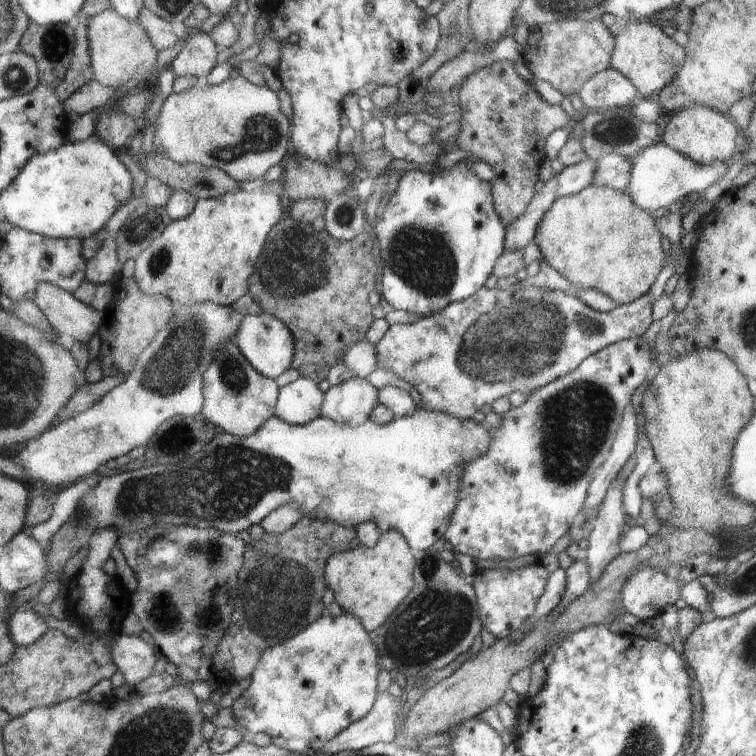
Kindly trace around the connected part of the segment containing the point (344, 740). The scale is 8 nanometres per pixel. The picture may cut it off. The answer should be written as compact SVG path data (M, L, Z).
M380 694L368 715L336 735L318 753L333 755L340 751L359 751L374 743L394 742L396 717L403 704L390 694Z

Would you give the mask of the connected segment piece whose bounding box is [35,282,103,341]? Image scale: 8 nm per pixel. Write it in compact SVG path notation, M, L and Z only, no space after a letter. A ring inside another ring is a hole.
M40 283L35 301L60 334L68 334L75 340L88 341L103 324L103 314L99 310L84 304L60 285Z

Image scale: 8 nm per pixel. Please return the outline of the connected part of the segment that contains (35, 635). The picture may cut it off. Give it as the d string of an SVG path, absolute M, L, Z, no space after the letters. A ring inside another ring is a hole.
M18 610L10 620L10 632L12 640L21 646L31 647L36 644L49 631L46 618L42 614L31 610Z

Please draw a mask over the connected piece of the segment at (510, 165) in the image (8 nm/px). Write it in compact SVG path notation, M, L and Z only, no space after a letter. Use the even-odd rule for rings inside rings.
M496 61L468 75L459 86L461 130L454 147L478 156L492 166L496 180L492 182L495 208L504 224L522 216L531 204L534 184L542 164L544 142L550 132L568 125L566 111L560 105L544 102L532 88L530 78L524 82L510 61Z

